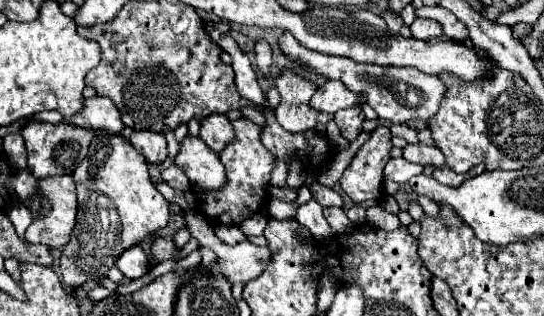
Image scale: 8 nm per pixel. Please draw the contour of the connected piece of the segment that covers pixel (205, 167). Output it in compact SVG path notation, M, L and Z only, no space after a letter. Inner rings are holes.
M184 137L174 165L188 175L194 189L220 189L226 183L226 173L218 155L200 137Z

